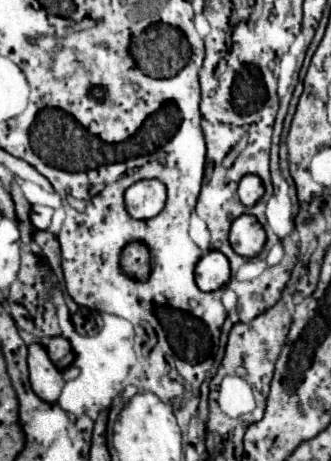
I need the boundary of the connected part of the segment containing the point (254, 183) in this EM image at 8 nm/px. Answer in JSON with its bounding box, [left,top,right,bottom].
[238,174,264,206]

